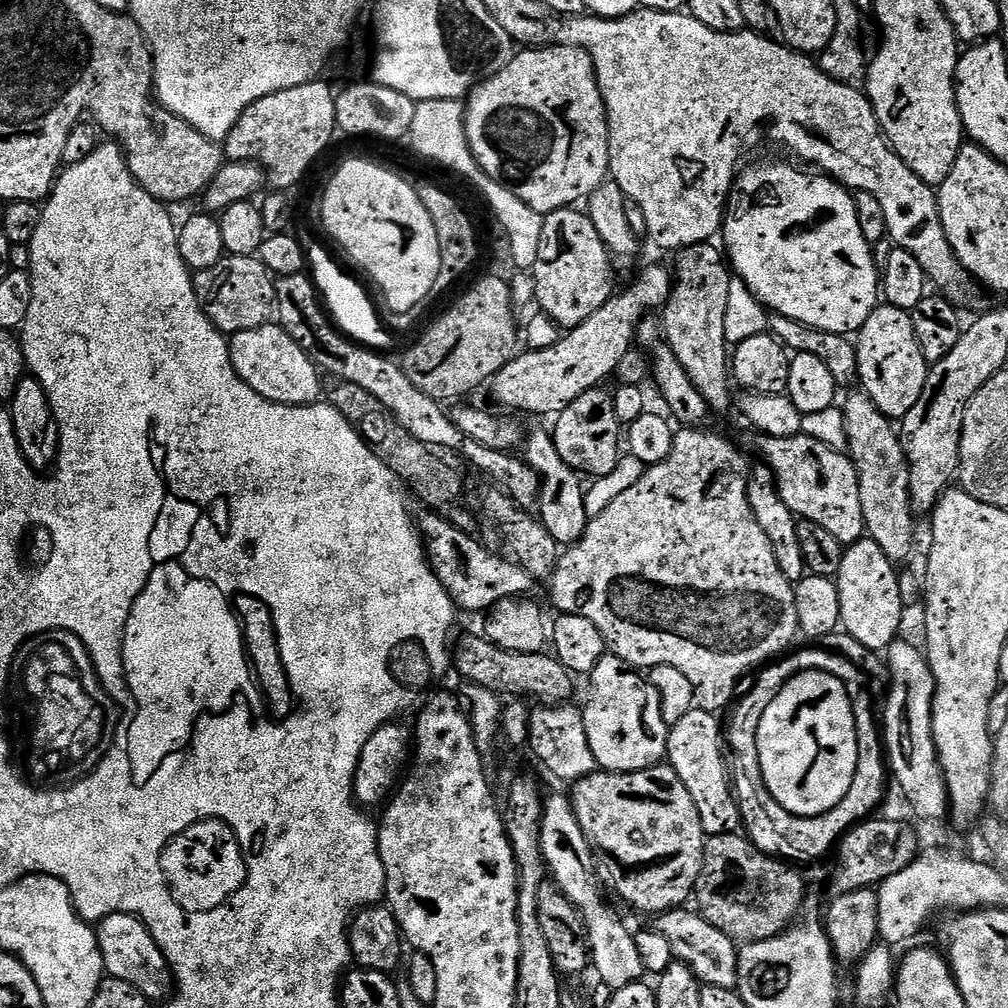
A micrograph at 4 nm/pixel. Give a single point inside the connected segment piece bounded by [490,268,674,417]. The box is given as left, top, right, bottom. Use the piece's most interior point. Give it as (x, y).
(541, 381)

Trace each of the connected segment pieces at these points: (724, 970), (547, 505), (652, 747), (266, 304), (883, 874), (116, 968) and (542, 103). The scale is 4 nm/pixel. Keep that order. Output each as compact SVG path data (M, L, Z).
M673 909L663 913L657 920L657 929L670 942L673 957L686 964L704 984L723 988L736 988L740 983L739 947L733 938L708 923L697 911Z
M549 431L530 432L524 446L525 450L525 460L541 478L540 496L537 500L539 520L560 546L575 544L584 536L590 519L586 492L580 482L579 473L569 467L558 454L553 435Z
M611 654L598 662L598 666L590 673L592 680L592 697L588 700L588 708L583 709L586 722L586 736L590 738L590 750L594 750L597 765L606 772L637 772L657 767L668 755L668 733L670 726L664 721L660 695L654 691L651 683L644 680L639 671L625 665L623 660Z
M225 255L210 270L195 273L194 279L196 293L204 305L204 313L221 332L235 334L254 330L273 319L276 308L276 280L259 255Z
M868 818L859 821L848 830L840 841L836 855L838 860L830 882L831 895L842 896L860 889L872 888L905 869L922 850L920 838L911 823Z
M116 912L112 916L103 917L99 924L95 929L97 941L104 956L104 971L111 979L138 986L138 990L142 990L142 994L146 994L146 998L153 1002L163 1001L173 995L174 973L168 959L156 945L148 927L137 916Z
M563 42L557 44L557 48L552 48L552 46L529 47L527 50L517 51L516 57L501 72L494 74L489 80L482 81L481 84L477 84L472 89L467 97L464 110L464 129L468 135L468 145L472 147L472 154L480 164L481 170L497 182L503 182L516 193L522 203L528 204L530 210L541 214L547 214L559 208L579 205L585 198L592 196L594 190L598 190L598 186L602 186L610 176L608 166L610 162L608 107L604 104L600 87L596 81L594 62L585 48L569 48Z

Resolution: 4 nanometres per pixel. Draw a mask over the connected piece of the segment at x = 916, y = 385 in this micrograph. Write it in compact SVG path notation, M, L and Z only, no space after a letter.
M877 306L870 314L870 318L866 318L866 322L860 327L854 343L858 358L858 380L861 385L864 383L863 391L876 403L882 415L893 422L903 421L904 415L913 408L924 393L930 371L929 362L918 346L911 315L901 308Z

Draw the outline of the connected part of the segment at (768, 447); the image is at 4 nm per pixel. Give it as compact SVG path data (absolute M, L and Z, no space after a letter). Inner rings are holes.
M760 434L755 438L757 450L764 455L763 463L776 476L780 497L796 517L818 522L822 530L830 530L845 546L865 539L858 474L851 456L803 434L786 438Z

